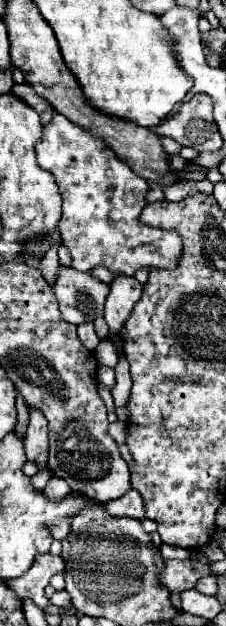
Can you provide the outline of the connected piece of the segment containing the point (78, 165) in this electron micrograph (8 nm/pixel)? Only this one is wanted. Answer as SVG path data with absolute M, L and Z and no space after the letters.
M56 113L54 119L44 127L44 137L36 145L38 165L42 169L50 169L56 177L62 195L62 219L60 219L60 237L62 243L70 249L72 267L78 271L90 271L96 265L108 267L114 275L134 275L138 267L166 267L172 269L176 259L182 253L182 243L178 233L160 231L152 227L140 225L138 217L142 207L146 205L144 197L148 193L148 183L136 175L124 161L116 157L116 153L100 138L89 131L74 125L63 115Z

